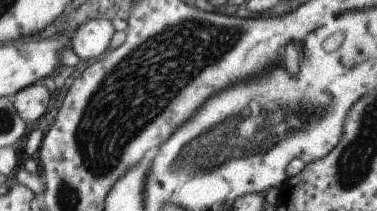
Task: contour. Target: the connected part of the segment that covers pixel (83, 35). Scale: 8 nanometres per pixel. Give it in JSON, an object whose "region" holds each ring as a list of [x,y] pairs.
{"region":[[[89,18],[79,24],[72,35],[72,49],[81,59],[106,55],[107,47],[115,35],[115,27],[109,19]]]}

